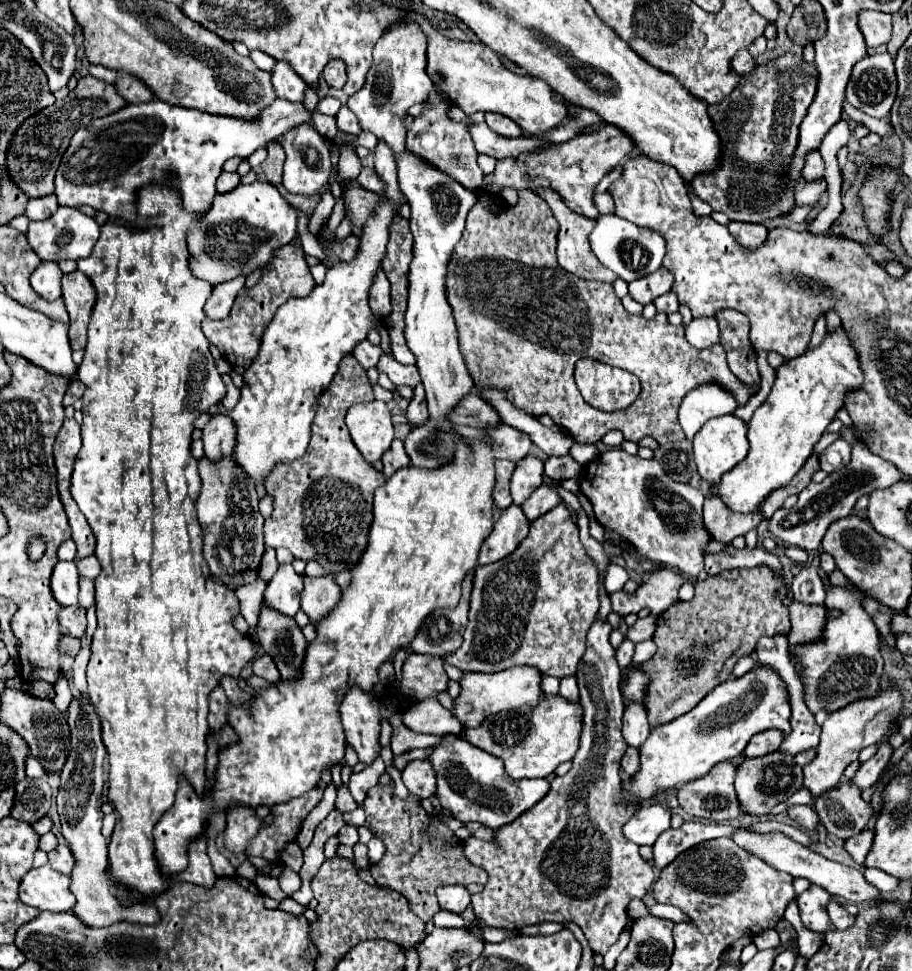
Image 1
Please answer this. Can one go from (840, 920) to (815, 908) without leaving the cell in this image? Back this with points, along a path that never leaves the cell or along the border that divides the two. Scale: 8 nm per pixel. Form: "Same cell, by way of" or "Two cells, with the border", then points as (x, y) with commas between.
Two cells, with the border (833, 898), (832, 900), (829, 900), (829, 902), (827, 902), (826, 911), (829, 915), (829, 920), (831, 920), (831, 924), (834, 926), (834, 929)

